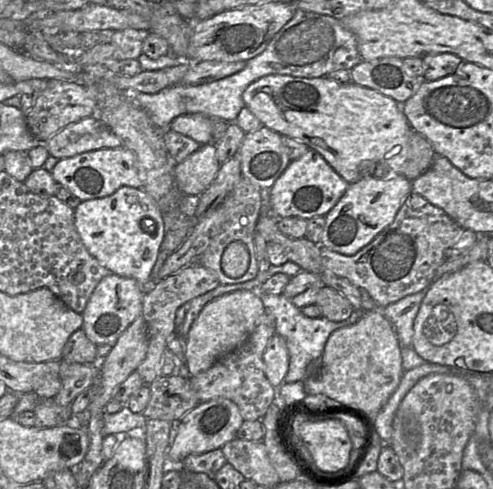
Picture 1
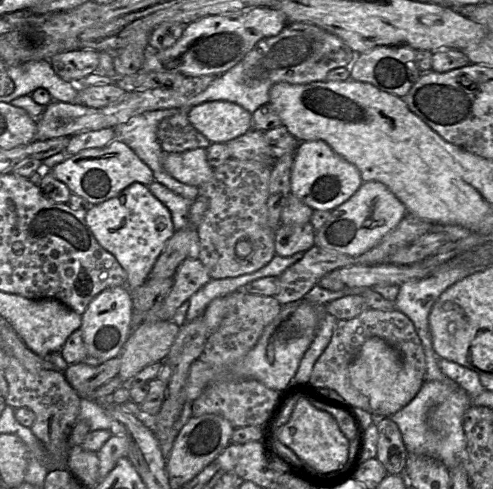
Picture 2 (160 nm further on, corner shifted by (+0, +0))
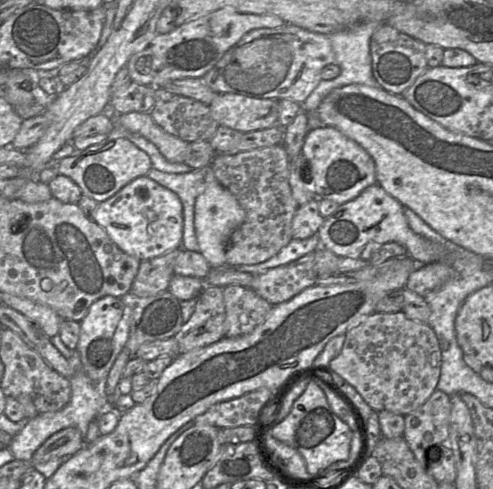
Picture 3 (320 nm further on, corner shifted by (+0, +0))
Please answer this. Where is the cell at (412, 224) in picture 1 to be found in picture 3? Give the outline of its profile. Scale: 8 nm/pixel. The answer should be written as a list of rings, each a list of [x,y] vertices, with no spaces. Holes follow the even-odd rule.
[[[309,252],[288,264],[258,274],[251,288],[270,304],[290,300],[303,289],[316,285],[315,252]]]

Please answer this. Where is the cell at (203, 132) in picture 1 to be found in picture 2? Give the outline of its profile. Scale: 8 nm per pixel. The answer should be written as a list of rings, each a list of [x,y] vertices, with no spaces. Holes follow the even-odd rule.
[[[225,100],[196,105],[187,111],[187,117],[210,143],[227,143],[253,129],[252,113]]]

